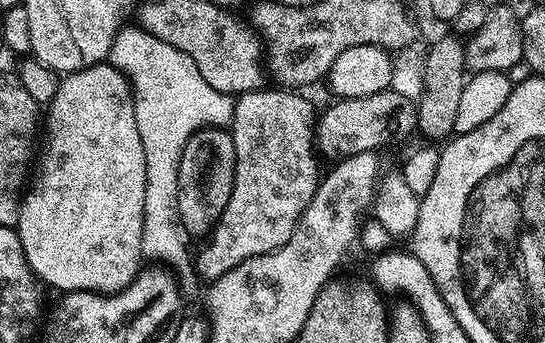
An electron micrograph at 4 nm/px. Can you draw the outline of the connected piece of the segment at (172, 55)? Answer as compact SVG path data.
M137 26L119 27L118 33L114 35L114 41L110 47L108 57L109 63L113 64L123 76L130 82L130 90L134 93L134 117L136 118L136 130L140 130L140 142L144 142L144 162L146 163L146 185L144 186L144 230L142 231L142 254L143 257L150 258L155 256L156 259L164 258L182 258L186 254L186 243L188 237L182 219L180 218L180 202L178 201L178 171L180 170L180 160L182 152L186 149L186 144L191 138L204 128L221 128L229 125L234 118L234 102L235 97L229 92L221 92L216 90L204 80L204 74L200 74L200 70L196 68L196 62L192 62L192 58L188 58L188 54L184 54L180 50L176 50L176 46L168 46L168 42L160 42L160 38L156 38L152 34L145 32L143 28Z

